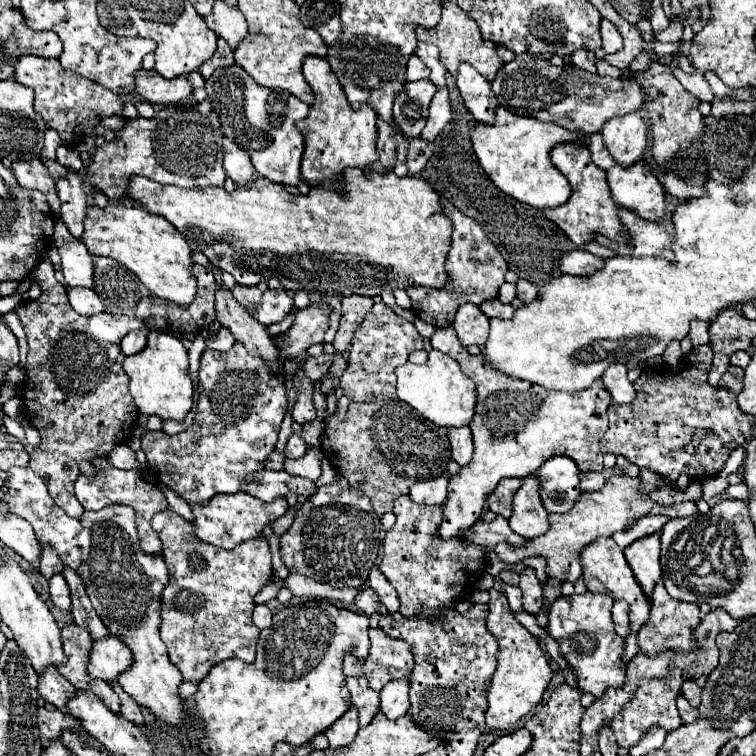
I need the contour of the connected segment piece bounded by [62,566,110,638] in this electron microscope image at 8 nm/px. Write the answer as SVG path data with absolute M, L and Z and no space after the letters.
M68 566L64 568L62 574L64 574L64 578L66 578L68 586L70 586L70 592L72 592L72 610L70 612L74 616L74 624L86 628L92 638L108 636L110 632L106 630L102 620L94 612L94 608L90 604L90 598L86 596L86 590L84 590L84 584L82 584L80 576L76 572L72 572Z

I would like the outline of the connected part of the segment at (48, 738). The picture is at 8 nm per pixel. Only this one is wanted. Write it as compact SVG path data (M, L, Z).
M38 708L38 732L40 732L40 740L42 740L44 748L66 730L80 732L82 730L80 720L76 720L72 714L64 714L60 710Z

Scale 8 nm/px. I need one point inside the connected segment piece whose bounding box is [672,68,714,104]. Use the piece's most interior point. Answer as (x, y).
(694, 82)

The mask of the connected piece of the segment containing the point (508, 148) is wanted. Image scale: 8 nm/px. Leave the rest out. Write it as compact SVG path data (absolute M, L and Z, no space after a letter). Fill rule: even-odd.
M498 108L494 124L476 124L472 130L472 142L484 172L504 194L530 206L546 208L562 206L570 198L570 184L552 164L550 150L562 142L578 142L588 146L590 136L580 136L580 132L568 132L556 124L544 124L536 118L516 116L506 108Z

